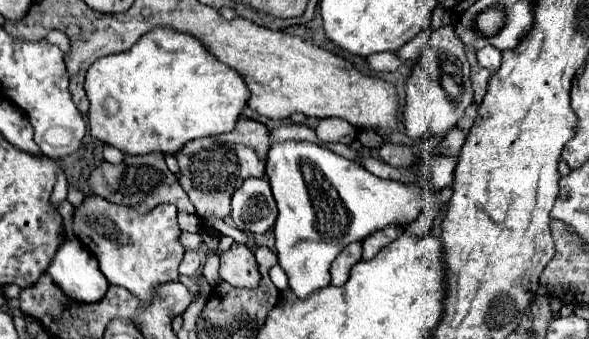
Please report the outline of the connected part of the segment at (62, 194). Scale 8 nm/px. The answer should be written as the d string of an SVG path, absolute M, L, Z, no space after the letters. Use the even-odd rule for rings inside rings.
M59 170L57 172L57 184L55 184L55 190L53 190L53 196L51 196L51 202L57 206L61 200L67 198L67 180L65 180L65 172Z

